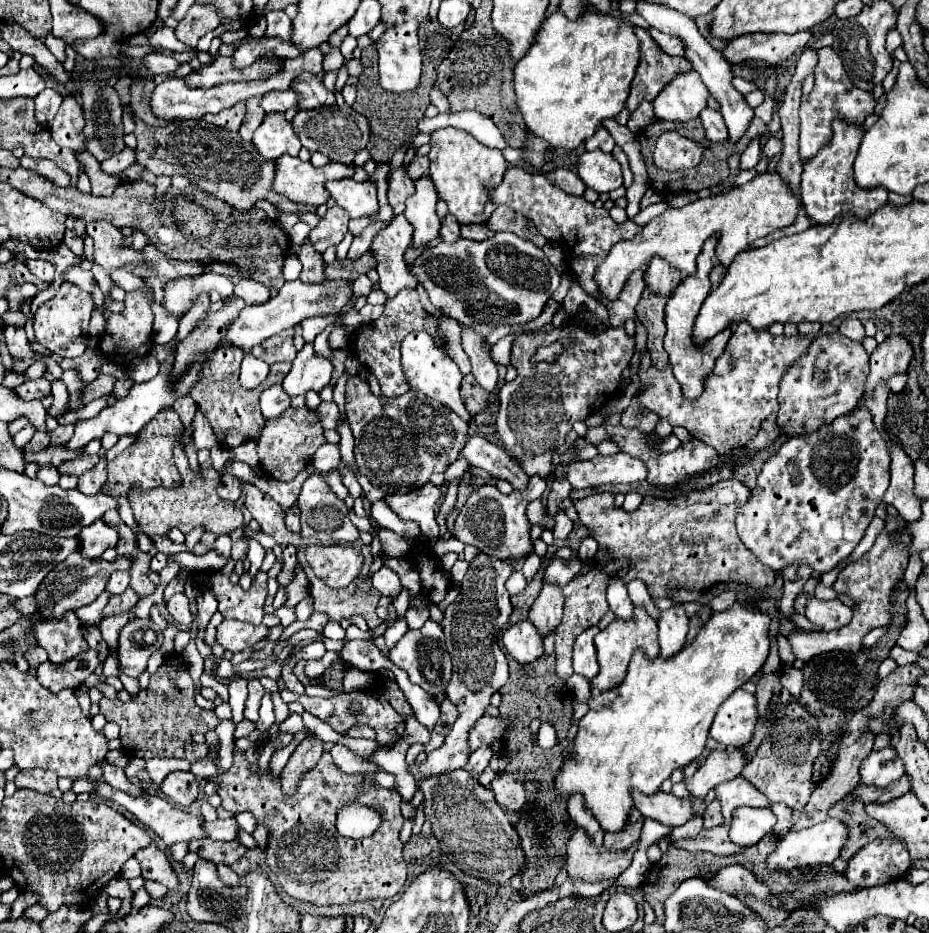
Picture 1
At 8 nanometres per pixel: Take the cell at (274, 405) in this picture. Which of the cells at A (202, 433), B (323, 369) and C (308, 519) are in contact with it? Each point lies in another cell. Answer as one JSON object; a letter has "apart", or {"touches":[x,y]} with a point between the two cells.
{"A":"apart","B":{"touches":[285,390]},"C":"apart"}

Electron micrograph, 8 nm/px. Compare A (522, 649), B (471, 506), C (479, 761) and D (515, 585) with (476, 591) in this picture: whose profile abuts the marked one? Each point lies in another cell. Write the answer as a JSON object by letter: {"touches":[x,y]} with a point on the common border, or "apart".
{"A":{"touches":[501,631]},"B":{"touches":[494,555]},"C":{"touches":[467,760]},"D":{"touches":[505,584]}}

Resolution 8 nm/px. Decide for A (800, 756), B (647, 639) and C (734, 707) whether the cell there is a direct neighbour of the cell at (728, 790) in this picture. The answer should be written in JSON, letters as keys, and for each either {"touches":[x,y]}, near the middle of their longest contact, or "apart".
{"A":{"touches":[756,788]},"B":"apart","C":"apart"}

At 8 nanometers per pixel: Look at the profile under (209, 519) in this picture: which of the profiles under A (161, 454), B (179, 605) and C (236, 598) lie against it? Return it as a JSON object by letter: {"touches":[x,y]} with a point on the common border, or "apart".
{"A":{"touches":[163,487]},"B":"apart","C":"apart"}

